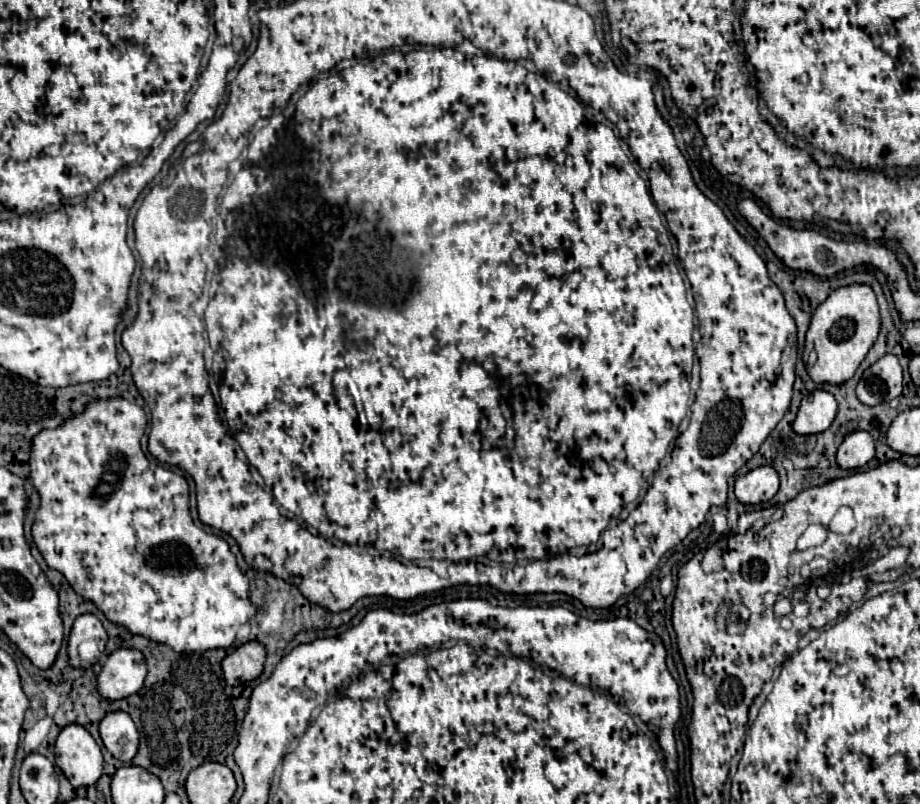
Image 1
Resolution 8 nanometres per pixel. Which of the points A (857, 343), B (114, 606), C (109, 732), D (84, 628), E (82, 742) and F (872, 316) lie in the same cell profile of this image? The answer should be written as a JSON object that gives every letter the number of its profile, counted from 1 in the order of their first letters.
{"A":1,"B":2,"C":3,"D":4,"E":5,"F":1}

